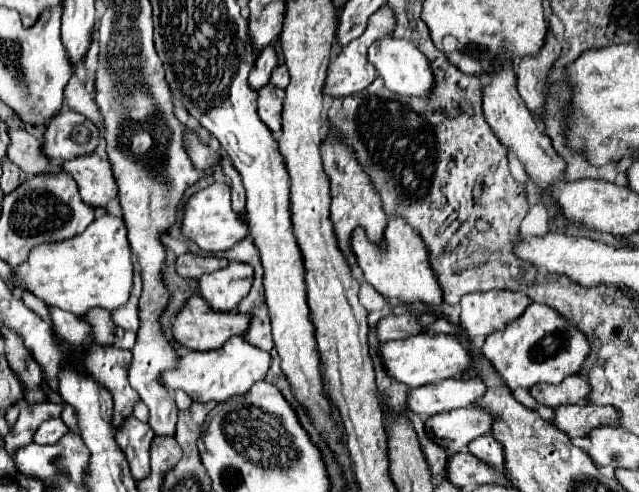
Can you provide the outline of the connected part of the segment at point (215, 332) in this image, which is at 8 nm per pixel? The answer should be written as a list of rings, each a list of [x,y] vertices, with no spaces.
[[[192,294],[186,304],[180,308],[176,318],[172,320],[172,336],[178,344],[186,346],[188,350],[214,350],[214,346],[222,346],[230,336],[242,334],[248,326],[248,318],[244,314],[232,314],[232,312],[214,312],[206,306],[206,300],[202,300],[198,294]]]

